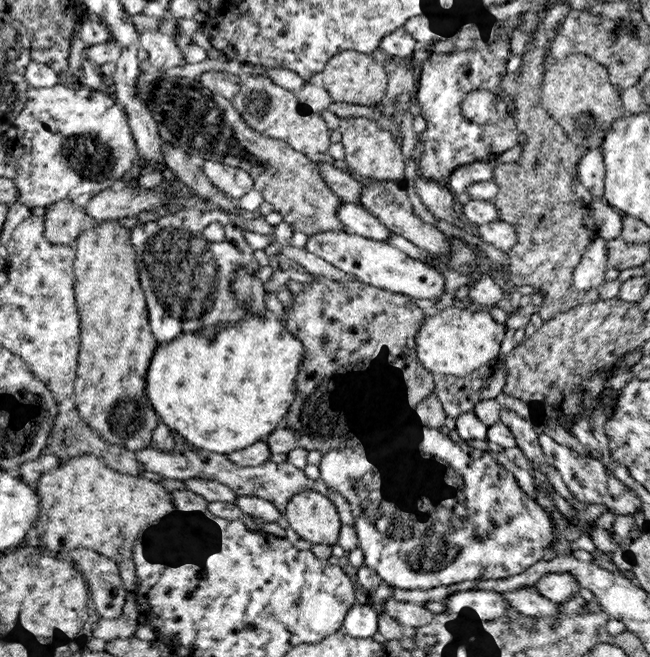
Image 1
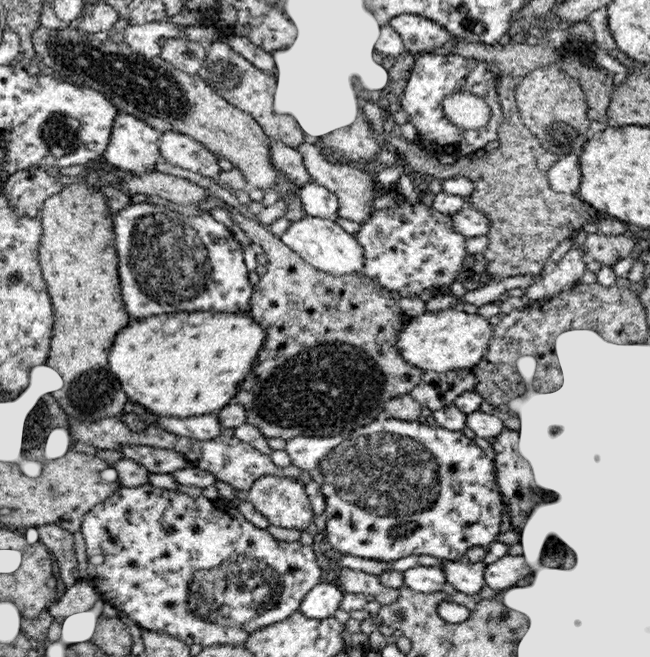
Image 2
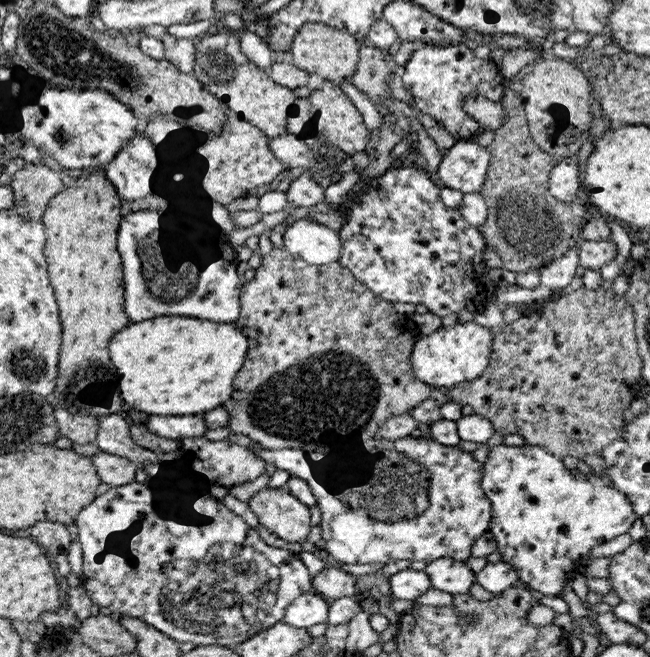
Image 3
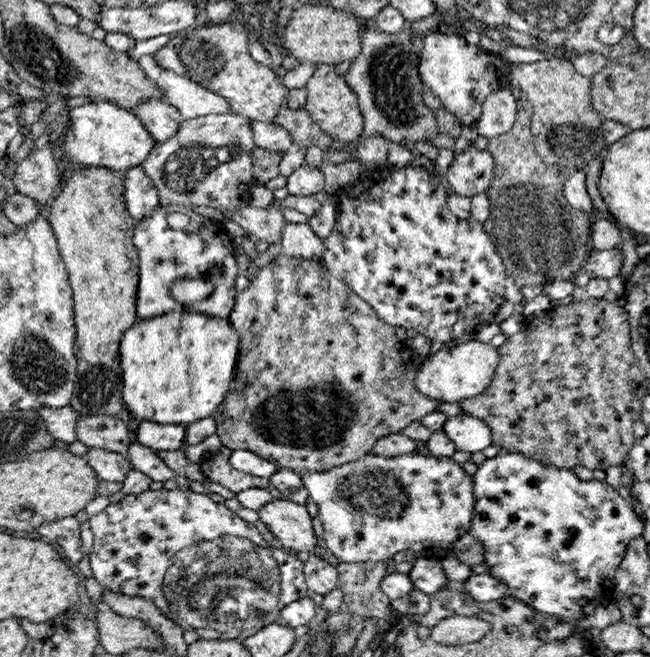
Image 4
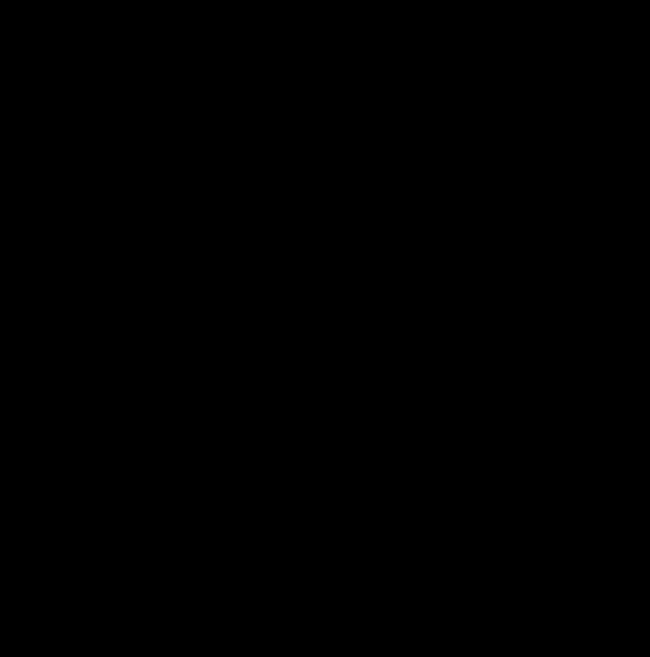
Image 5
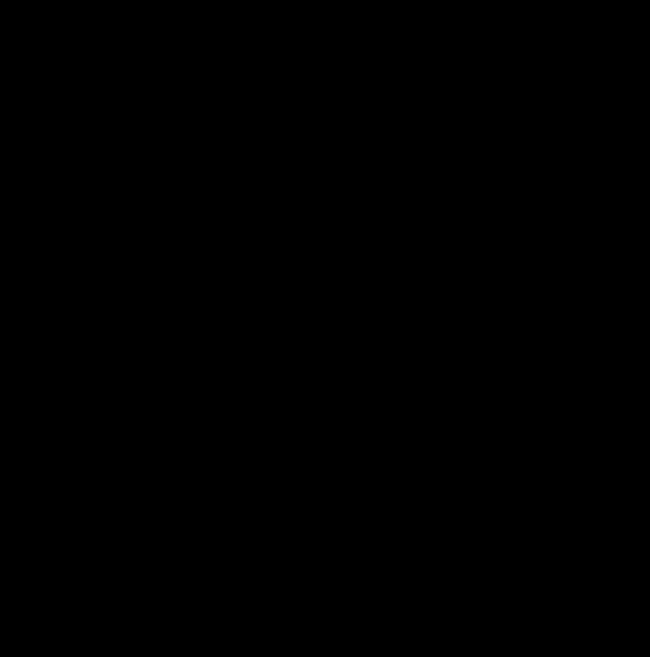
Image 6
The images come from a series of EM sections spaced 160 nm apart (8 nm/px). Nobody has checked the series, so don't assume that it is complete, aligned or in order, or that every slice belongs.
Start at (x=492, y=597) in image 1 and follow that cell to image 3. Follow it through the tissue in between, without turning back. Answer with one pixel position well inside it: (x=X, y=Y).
(x=407, y=585)

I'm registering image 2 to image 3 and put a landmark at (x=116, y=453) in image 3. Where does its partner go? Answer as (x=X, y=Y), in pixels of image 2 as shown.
(x=117, y=453)

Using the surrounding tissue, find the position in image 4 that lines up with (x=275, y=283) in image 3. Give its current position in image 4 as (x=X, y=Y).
(x=275, y=277)

